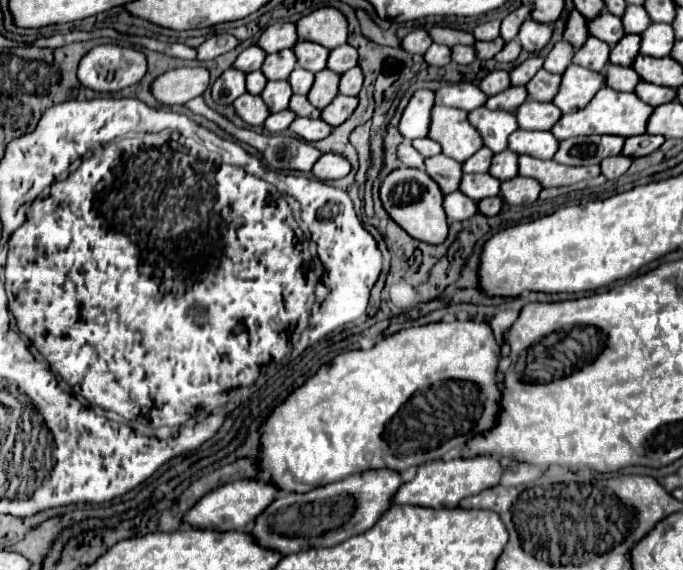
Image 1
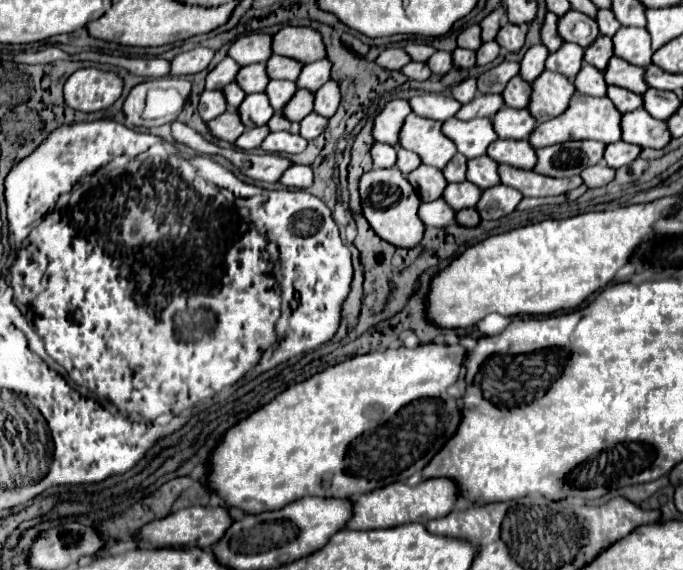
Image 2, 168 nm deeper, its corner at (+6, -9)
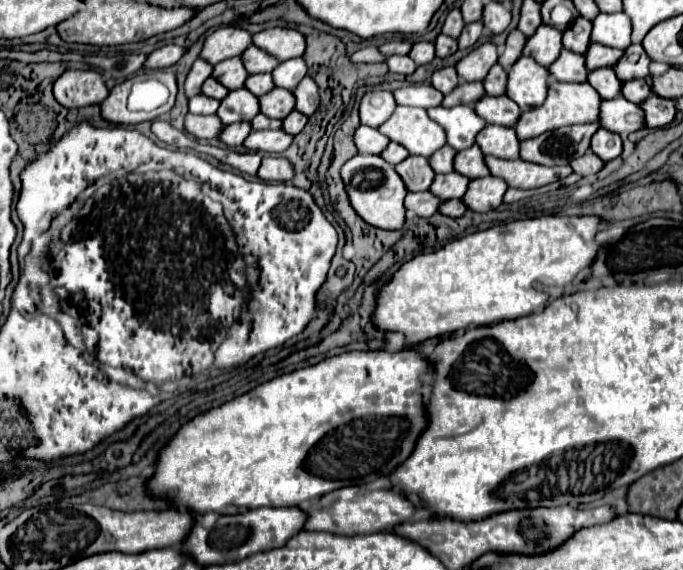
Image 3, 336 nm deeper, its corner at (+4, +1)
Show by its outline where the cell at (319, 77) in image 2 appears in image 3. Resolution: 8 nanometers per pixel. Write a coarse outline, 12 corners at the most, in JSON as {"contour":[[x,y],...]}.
{"contour":[[304,58],[286,60],[272,72],[278,88],[294,90],[306,74]]}

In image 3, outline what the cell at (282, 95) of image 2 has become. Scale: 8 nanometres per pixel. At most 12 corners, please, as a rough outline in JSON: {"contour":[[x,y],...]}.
{"contour":[[256,74],[246,80],[246,88],[254,94],[274,90],[270,74]]}

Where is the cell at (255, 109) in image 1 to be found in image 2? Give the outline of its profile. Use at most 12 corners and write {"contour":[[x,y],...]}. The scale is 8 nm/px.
{"contour":[[236,110],[206,122],[214,138],[234,142],[244,132]]}

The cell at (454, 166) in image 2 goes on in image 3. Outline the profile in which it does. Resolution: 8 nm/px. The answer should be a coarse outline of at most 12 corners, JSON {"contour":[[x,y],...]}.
{"contour":[[438,150],[430,164],[434,172],[452,172],[456,150]]}

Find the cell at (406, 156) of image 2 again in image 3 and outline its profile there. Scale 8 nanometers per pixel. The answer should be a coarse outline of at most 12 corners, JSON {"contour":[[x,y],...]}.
{"contour":[[392,142],[384,154],[386,162],[396,166],[408,152],[398,142]]}

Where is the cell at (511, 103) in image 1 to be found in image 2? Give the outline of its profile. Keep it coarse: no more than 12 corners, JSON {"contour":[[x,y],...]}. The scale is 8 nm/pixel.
{"contour":[[480,94],[464,104],[456,118],[492,118],[502,106],[502,96]]}

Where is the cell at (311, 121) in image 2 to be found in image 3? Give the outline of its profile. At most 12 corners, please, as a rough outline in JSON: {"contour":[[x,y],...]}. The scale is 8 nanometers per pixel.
{"contour":[[294,110],[284,118],[288,134],[298,134],[306,126],[308,116]]}

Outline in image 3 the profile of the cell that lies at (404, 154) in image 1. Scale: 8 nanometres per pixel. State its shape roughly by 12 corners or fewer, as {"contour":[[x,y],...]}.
{"contour":[[360,126],[356,142],[360,154],[382,154],[390,138],[376,128]]}

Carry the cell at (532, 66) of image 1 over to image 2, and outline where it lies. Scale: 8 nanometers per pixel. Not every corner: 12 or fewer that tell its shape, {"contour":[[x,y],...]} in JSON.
{"contour":[[500,62],[478,76],[480,94],[500,94],[518,74],[516,62]]}

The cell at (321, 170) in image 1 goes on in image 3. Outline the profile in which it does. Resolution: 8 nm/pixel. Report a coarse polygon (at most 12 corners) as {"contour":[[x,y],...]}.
{"contour":[[264,156],[262,180],[290,182],[294,164],[282,156]]}

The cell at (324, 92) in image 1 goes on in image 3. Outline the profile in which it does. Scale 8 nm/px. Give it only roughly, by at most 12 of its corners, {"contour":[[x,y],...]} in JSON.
{"contour":[[274,88],[260,96],[262,112],[284,120],[294,110],[294,92]]}

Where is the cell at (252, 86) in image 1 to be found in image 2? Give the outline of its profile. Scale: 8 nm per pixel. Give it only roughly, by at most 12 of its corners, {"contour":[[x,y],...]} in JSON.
{"contour":[[236,82],[224,86],[224,100],[228,108],[238,108],[246,94]]}

